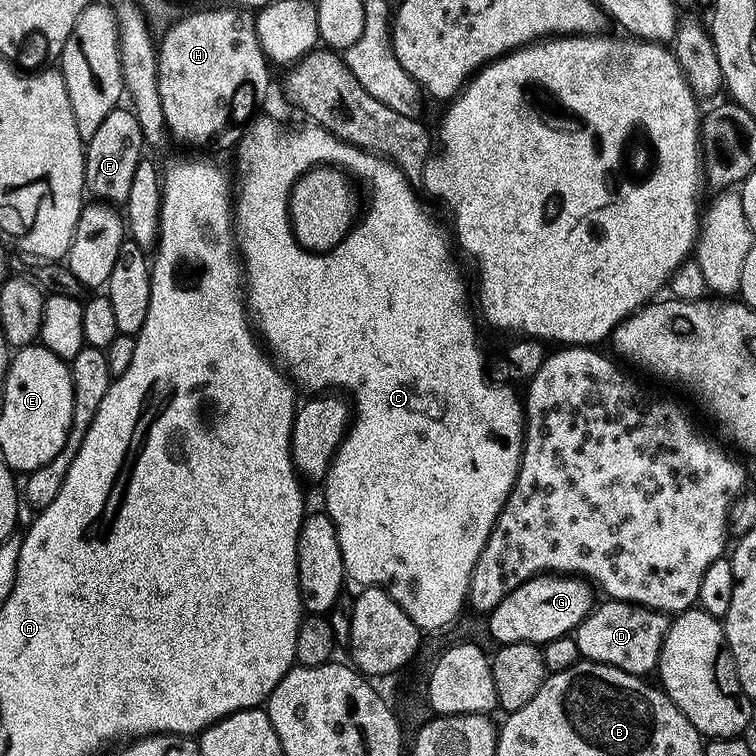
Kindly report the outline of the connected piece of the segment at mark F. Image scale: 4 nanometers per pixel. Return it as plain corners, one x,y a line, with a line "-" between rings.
118,106
106,114
106,118
102,118
102,126
98,126
94,138
86,142
84,150
84,187
87,195
113,206
127,205
130,182
134,182
134,170
138,170
145,155
144,148
146,141
135,112

